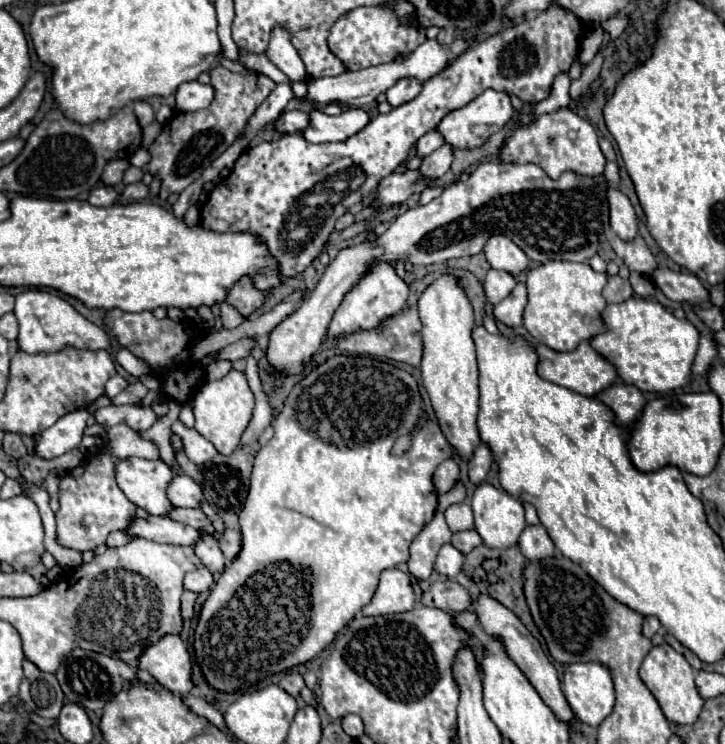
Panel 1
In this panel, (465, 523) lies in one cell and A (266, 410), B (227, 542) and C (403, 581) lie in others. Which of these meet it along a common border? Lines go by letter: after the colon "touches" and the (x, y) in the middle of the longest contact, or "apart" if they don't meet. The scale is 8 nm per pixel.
A: apart
B: apart
C: apart

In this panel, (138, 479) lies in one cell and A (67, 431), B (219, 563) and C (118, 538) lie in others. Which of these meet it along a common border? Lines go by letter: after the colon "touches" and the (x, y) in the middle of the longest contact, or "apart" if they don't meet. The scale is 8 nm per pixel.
A: apart
B: apart
C: apart

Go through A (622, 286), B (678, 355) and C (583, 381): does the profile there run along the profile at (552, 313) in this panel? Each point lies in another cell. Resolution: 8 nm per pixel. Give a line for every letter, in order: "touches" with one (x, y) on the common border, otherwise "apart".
A: touches (602, 290)
B: touches (603, 322)
C: touches (561, 351)

